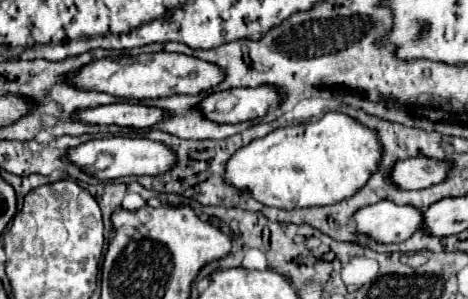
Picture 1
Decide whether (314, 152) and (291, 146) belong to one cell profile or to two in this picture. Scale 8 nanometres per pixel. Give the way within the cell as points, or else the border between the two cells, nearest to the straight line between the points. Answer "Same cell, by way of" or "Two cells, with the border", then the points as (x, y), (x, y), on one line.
Same cell, by way of (302, 152)

